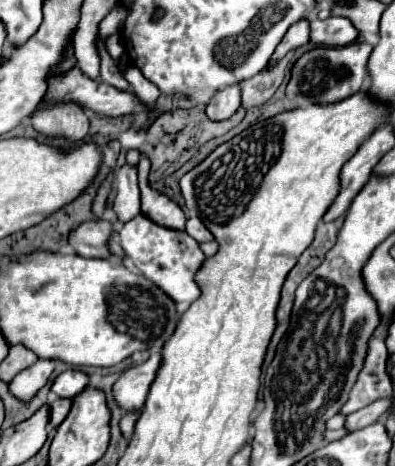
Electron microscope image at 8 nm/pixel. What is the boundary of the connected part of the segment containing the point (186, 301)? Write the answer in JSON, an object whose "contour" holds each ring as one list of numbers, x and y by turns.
{"contour":[[138,214,120,230,120,244,126,256,134,262,134,266,174,300,179,314,184,313,194,300,198,300,198,294,202,294,198,282,194,280,194,274,198,272,206,256,200,250,200,244,194,238,190,238,184,230,164,228,146,218,144,214]]}

